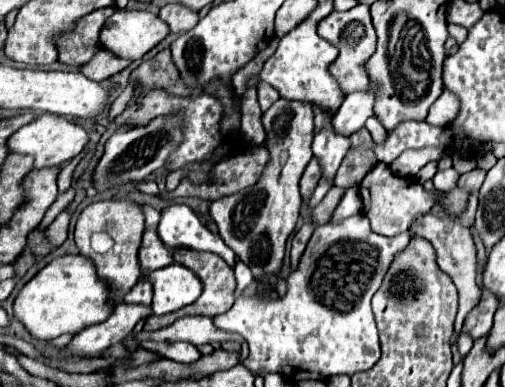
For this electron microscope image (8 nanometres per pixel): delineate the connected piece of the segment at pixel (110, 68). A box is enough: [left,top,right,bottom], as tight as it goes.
[81,49,131,81]

